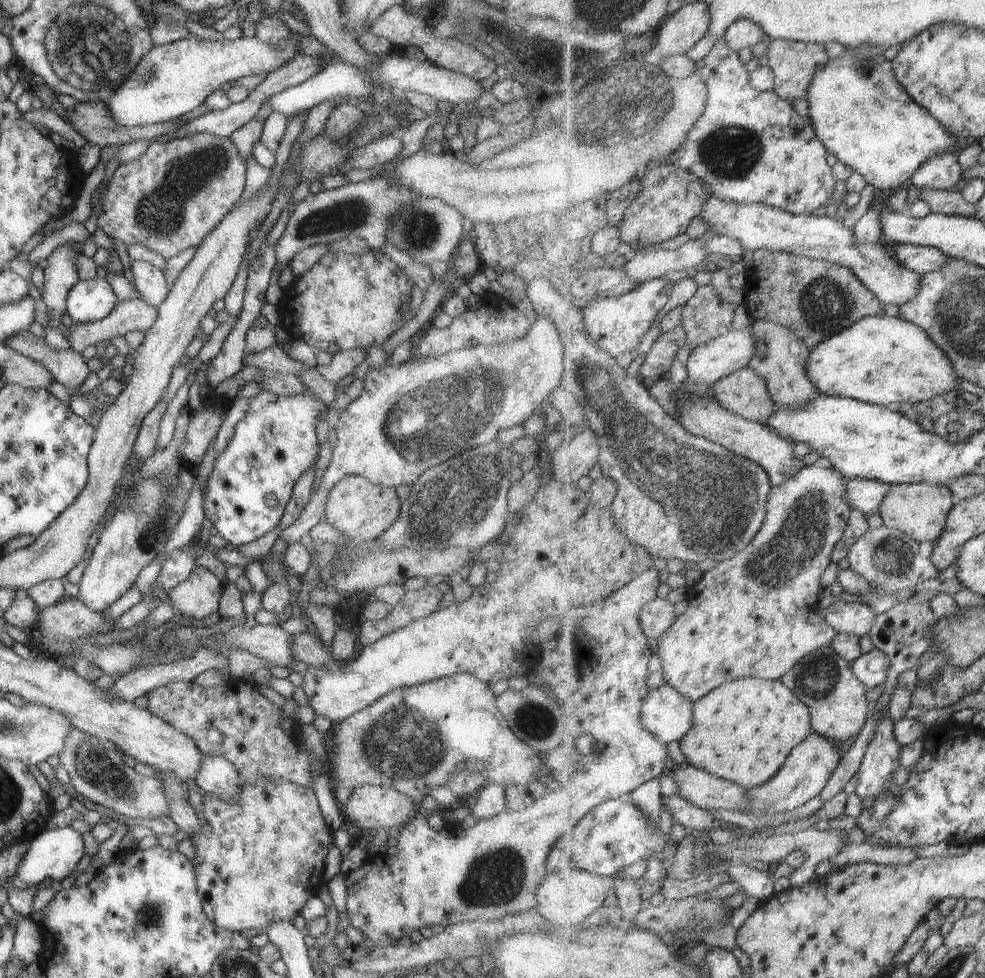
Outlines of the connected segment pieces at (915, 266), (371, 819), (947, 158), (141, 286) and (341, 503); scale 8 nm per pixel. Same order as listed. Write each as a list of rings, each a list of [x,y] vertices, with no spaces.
[[[902,243],[892,245],[892,253],[901,265],[921,275],[939,271],[949,258],[937,248]]]
[[[359,785],[352,790],[344,806],[341,807],[341,812],[345,821],[348,819],[355,826],[359,826],[362,831],[375,831],[376,828],[383,828],[392,834],[415,815],[415,806],[417,803],[412,798],[391,786]]]
[[[941,153],[933,156],[911,179],[919,188],[955,191],[959,180],[964,179],[964,171],[957,160],[957,154]]]
[[[131,261],[130,269],[138,298],[152,307],[161,304],[168,293],[163,272],[147,261]]]
[[[347,475],[331,487],[326,498],[323,521],[345,536],[368,541],[375,539],[380,532],[395,522],[400,502],[393,487],[371,484],[359,475]]]

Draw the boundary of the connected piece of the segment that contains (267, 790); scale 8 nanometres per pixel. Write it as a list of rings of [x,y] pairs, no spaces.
[[[262,779],[253,785],[245,785],[240,782],[240,793],[235,803],[226,803],[224,800],[209,794],[204,794],[201,801],[203,807],[201,813],[197,816],[202,825],[200,826],[200,831],[196,835],[189,837],[189,839],[194,847],[195,857],[192,862],[195,865],[196,889],[200,896],[203,914],[219,928],[239,932],[243,928],[265,928],[266,930],[271,921],[289,921],[293,919],[300,913],[307,899],[312,895],[316,895],[321,884],[325,883],[323,877],[324,858],[327,850],[333,845],[333,831],[324,824],[313,789],[309,786],[302,787],[295,783],[273,783],[270,779]]]

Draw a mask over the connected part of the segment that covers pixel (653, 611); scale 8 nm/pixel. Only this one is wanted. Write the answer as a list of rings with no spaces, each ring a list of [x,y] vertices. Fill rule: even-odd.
[[[657,597],[640,612],[641,628],[648,638],[657,640],[677,617],[675,606],[668,599]]]

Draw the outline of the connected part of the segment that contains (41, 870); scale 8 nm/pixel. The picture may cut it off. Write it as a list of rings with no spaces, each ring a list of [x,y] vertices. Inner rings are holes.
[[[70,826],[40,831],[40,834],[36,834],[30,840],[30,845],[25,851],[23,861],[19,861],[15,874],[11,877],[11,886],[14,889],[37,886],[45,878],[60,881],[75,868],[83,852],[83,840],[80,834],[72,830]]]

